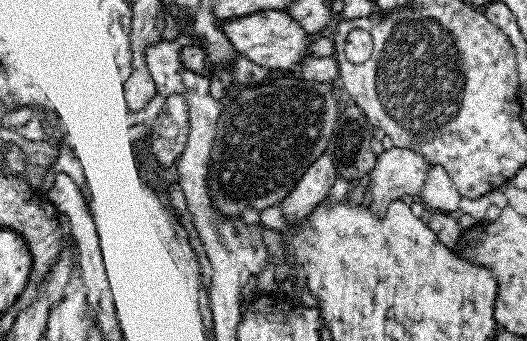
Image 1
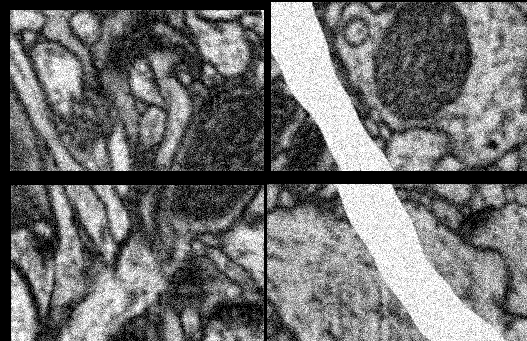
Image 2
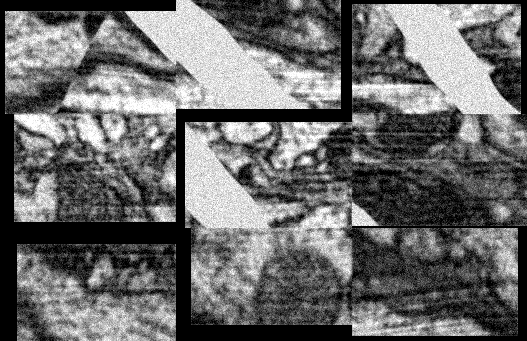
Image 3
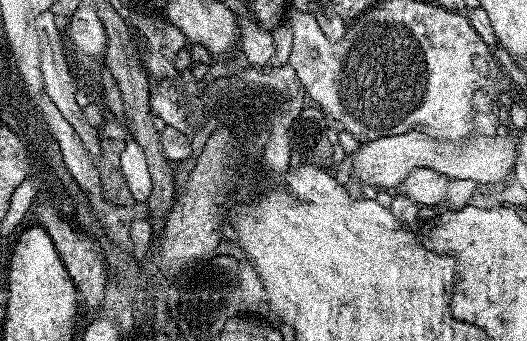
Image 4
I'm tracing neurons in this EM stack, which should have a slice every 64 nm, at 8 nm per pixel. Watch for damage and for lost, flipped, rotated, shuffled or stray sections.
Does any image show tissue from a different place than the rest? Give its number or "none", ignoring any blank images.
3

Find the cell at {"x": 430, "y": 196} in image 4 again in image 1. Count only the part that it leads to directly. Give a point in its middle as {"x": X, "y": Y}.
{"x": 439, "y": 191}

